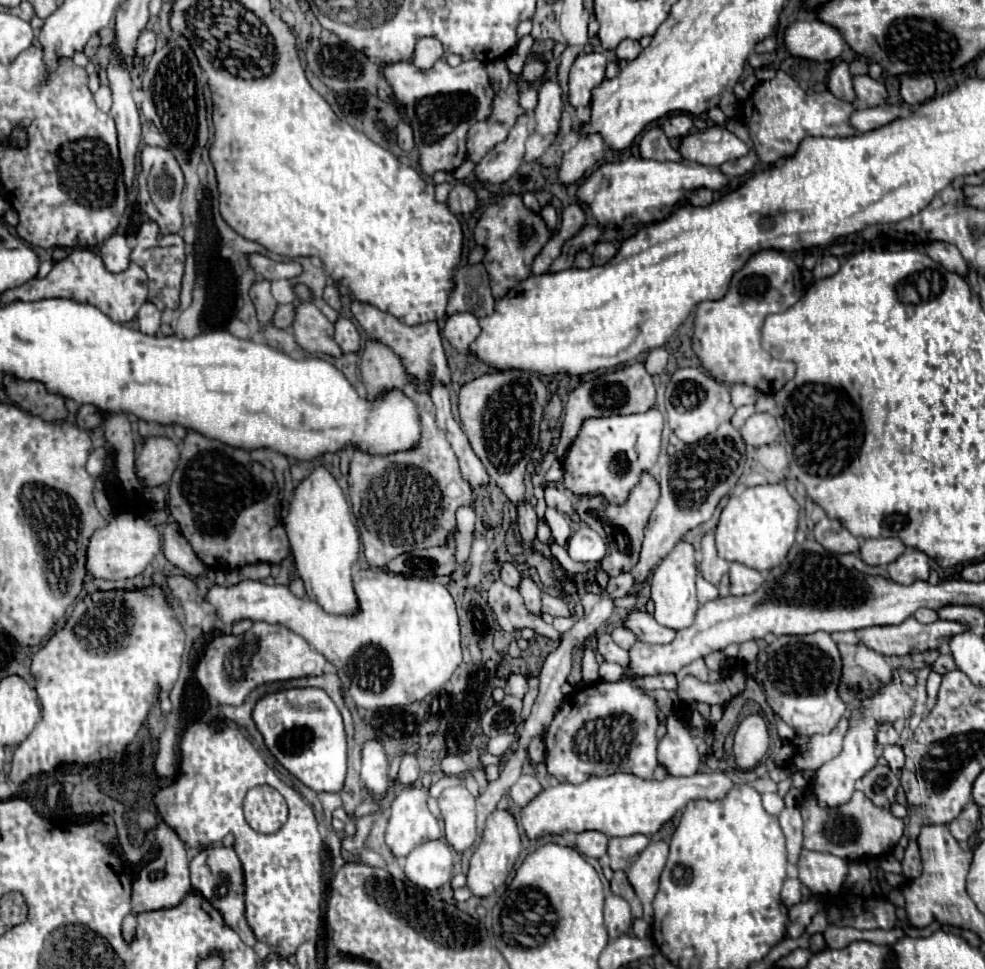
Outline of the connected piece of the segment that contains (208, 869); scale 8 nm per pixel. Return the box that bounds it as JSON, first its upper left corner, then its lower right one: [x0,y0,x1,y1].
[190,846,256,946]

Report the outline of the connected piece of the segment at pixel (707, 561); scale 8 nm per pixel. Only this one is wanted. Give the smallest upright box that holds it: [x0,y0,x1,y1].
[700,534,730,586]

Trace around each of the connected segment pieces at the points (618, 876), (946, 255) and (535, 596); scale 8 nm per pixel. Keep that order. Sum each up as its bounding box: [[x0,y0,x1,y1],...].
[[610,872,642,918],[924,242,968,276],[520,578,542,616]]

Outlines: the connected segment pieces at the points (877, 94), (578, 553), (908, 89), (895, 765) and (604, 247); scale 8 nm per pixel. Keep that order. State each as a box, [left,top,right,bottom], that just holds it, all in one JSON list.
[[854,76,888,106],[568,524,606,562],[900,76,934,106],[884,746,904,772],[594,242,616,264]]

